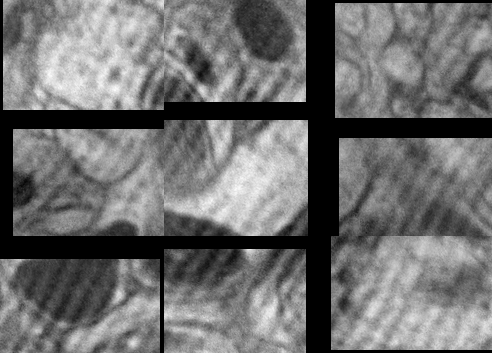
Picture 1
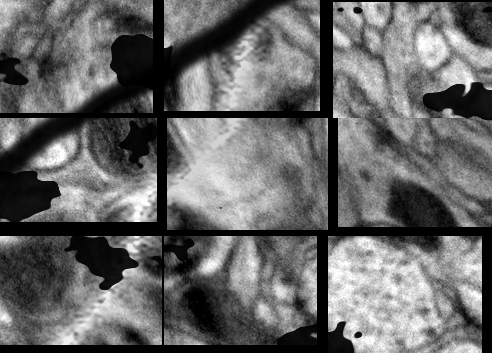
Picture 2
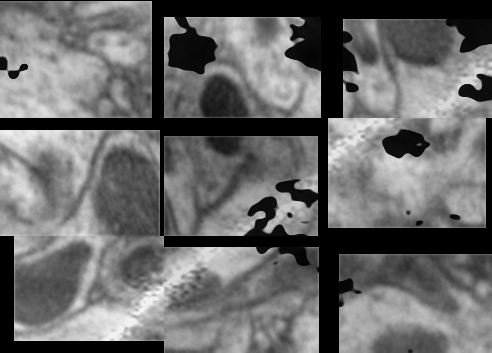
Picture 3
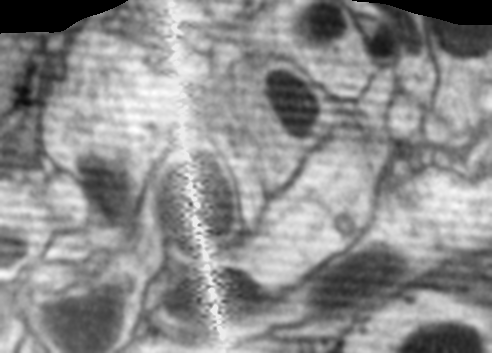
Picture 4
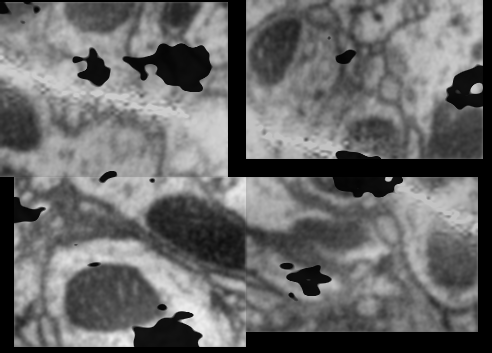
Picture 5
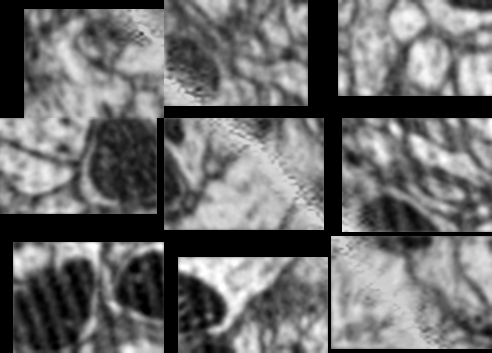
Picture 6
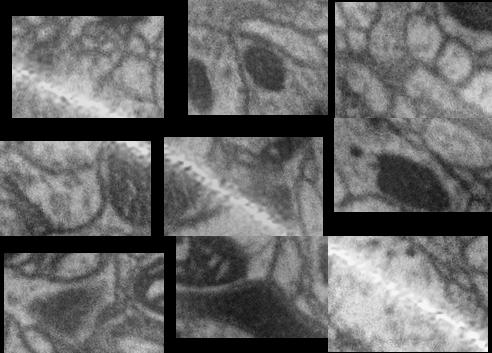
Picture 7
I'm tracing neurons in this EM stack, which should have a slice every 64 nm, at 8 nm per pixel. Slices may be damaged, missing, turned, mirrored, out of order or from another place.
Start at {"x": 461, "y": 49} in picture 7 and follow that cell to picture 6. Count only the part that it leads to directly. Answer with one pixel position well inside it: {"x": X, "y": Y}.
{"x": 428, "y": 61}

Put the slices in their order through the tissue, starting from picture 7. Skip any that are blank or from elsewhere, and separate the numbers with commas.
7, 2, 6, 1, 3, 4, 5

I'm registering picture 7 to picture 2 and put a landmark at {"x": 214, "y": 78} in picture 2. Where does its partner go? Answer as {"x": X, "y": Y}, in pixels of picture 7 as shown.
{"x": 246, "y": 87}

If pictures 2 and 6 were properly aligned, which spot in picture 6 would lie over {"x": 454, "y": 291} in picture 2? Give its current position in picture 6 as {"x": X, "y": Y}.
{"x": 442, "y": 292}

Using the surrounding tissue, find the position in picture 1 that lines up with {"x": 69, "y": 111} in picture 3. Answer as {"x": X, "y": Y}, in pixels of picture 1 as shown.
{"x": 123, "y": 64}

